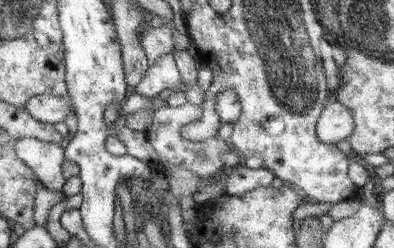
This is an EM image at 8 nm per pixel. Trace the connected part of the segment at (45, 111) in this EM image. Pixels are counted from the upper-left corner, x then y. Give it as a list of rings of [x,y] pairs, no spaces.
[[[39,94],[30,97],[24,105],[25,111],[41,123],[59,123],[69,114],[75,114],[70,102],[70,96]]]

